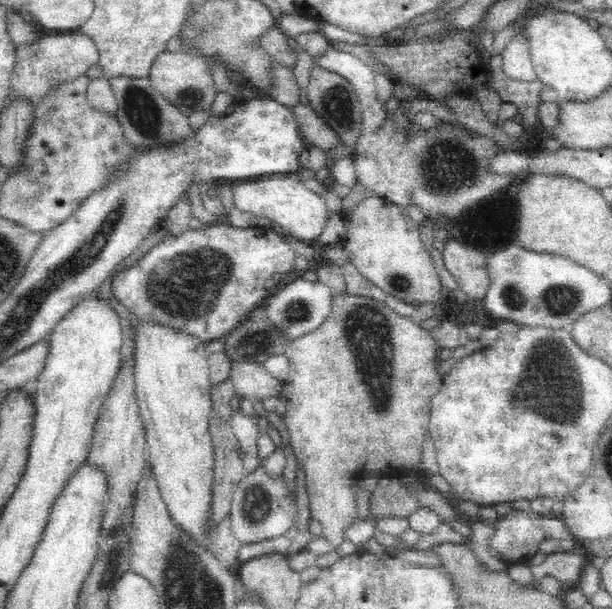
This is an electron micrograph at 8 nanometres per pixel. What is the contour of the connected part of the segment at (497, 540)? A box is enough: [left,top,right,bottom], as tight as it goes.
[489,509,545,562]

